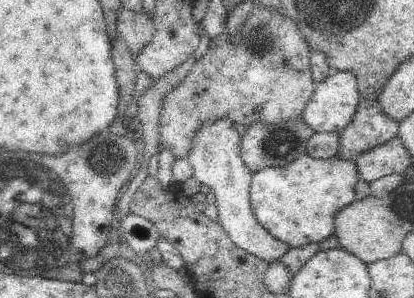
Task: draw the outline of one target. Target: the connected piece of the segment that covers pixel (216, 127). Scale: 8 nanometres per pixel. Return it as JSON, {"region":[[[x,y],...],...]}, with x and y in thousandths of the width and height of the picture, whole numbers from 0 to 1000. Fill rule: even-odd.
{"region":[[[536,396],[510,416],[495,413],[466,453],[459,513],[447,534],[466,564],[464,591],[483,617],[500,617],[522,658],[519,688],[527,698],[529,748],[565,819],[647,883],[679,876],[703,829],[655,792],[616,732],[604,674],[609,584],[585,540],[580,520],[585,456],[560,409]]]}

